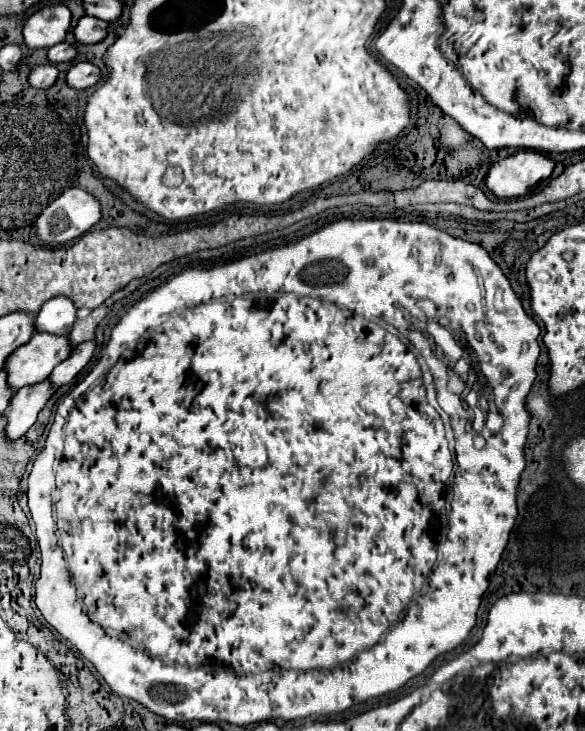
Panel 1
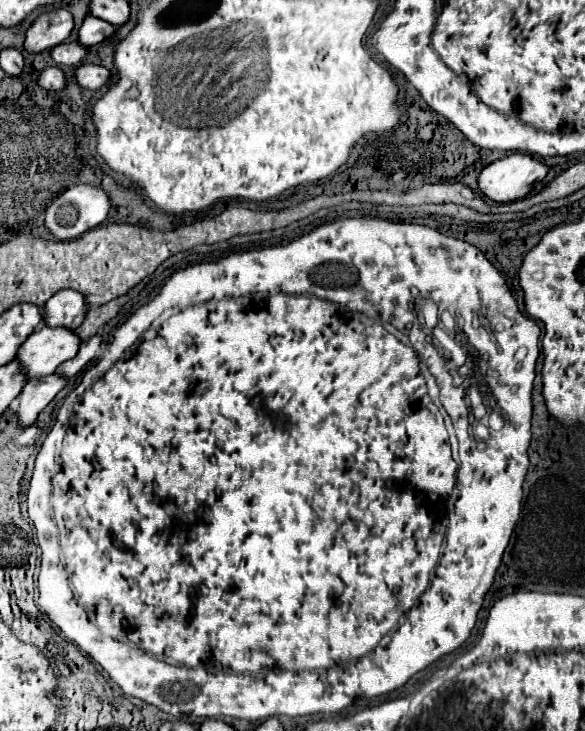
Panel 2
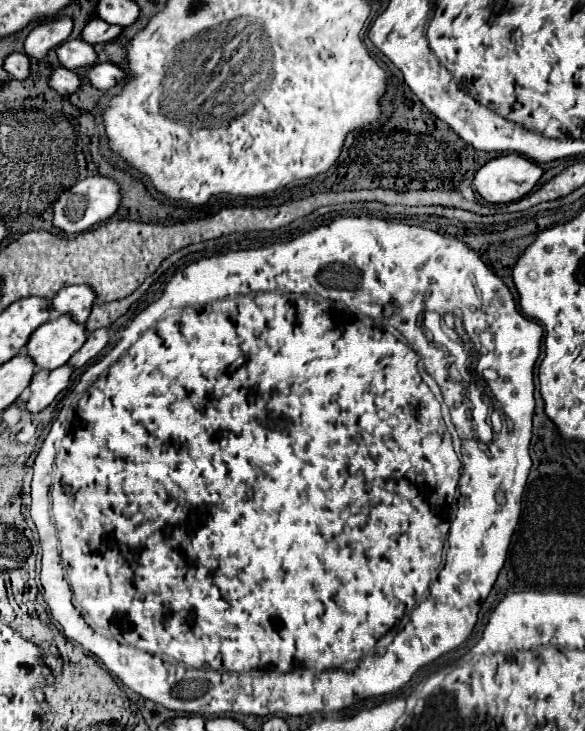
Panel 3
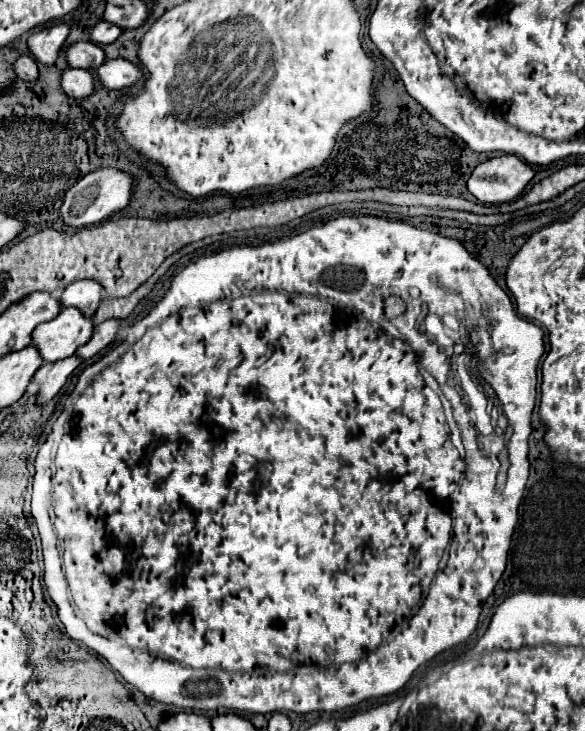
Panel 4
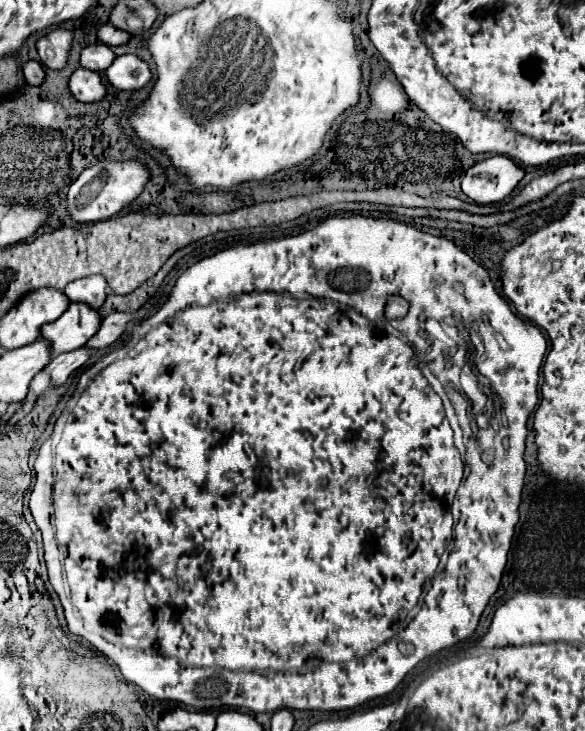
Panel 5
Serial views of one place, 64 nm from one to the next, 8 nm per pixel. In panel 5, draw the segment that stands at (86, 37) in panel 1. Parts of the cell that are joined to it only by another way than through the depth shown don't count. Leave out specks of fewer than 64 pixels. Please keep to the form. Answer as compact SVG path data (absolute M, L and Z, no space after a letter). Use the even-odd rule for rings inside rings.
M106 24L106 26L100 28L98 38L108 46L122 46L122 44L128 44L132 36L128 32L122 32L120 28L116 28L112 24Z

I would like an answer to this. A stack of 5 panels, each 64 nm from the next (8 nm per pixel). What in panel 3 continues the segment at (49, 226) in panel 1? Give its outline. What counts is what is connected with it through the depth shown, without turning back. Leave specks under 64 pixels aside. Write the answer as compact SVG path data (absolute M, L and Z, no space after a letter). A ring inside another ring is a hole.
M90 176L66 190L54 206L54 226L66 234L78 234L110 218L122 204L120 184L110 176Z

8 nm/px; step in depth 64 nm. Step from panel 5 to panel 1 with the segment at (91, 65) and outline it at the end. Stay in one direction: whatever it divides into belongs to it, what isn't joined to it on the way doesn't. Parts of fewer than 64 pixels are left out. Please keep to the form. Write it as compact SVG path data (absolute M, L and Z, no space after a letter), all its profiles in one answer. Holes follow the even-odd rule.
M60 42L60 44L56 44L56 46L52 46L52 48L48 50L48 60L50 60L50 64L72 62L76 56L78 56L78 50L76 50L72 44L68 44L68 42Z

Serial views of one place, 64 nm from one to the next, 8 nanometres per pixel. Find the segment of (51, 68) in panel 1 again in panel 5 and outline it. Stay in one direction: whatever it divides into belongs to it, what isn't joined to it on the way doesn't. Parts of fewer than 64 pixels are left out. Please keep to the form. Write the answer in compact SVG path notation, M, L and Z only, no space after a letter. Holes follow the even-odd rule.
M78 68L72 76L70 76L70 92L74 94L76 100L80 102L100 102L106 98L108 90L100 78L100 74L86 70L86 68Z

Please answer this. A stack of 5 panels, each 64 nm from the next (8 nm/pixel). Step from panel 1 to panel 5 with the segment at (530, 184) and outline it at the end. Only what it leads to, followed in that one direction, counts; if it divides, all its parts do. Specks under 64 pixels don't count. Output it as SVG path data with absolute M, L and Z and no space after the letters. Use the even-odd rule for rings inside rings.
M506 156L486 158L462 176L462 192L476 204L500 202L522 180L524 170Z

